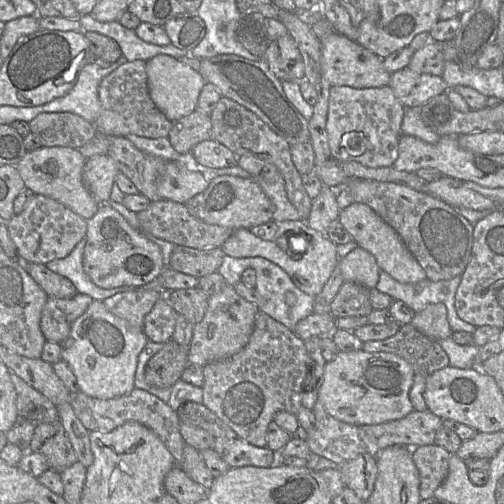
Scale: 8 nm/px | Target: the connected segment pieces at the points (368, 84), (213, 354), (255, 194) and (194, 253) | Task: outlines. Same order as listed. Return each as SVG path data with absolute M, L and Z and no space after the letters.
M336 31L321 38L320 44L322 72L331 86L357 89L388 86L391 73L385 69L383 59L372 51Z
M225 285L218 293L209 296L208 307L199 323L194 325L188 350L188 363L201 367L232 356L243 349L253 332L258 306L239 296L233 286Z
M221 175L208 187L185 203L189 212L202 221L237 230L251 229L272 220L274 206L260 186L253 180L232 175Z
M176 245L170 256L170 268L197 278L216 272L222 264L221 247L197 249Z

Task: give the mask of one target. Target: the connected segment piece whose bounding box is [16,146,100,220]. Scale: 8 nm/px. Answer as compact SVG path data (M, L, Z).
M41 146L30 152L26 151L16 165L16 169L26 188L35 195L50 197L88 220L98 211L100 205L83 183L83 168L86 160L75 148Z

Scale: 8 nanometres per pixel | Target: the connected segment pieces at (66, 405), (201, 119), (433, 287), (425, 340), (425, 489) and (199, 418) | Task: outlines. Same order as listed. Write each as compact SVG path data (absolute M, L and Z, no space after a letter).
M69 401L58 404L57 409L59 420L66 431L78 460L87 468L94 460L89 430L78 419Z
M199 110L172 122L168 139L181 155L189 155L199 142L211 138L211 119Z
M380 269L379 281L375 287L388 294L393 300L401 300L415 313L429 304L443 303L447 309L447 321L452 332L473 333L475 326L461 320L455 309L455 294L461 282L461 275L450 280L433 282L427 278L416 284L403 284Z
M411 323L401 325L397 333L387 339L364 342L362 350L394 353L402 357L415 373L425 375L450 365L439 342L419 332Z
M431 444L412 448L411 454L420 477L420 497L432 498L448 474L451 453Z
M186 401L176 410L179 420L200 427L215 438L238 438L237 434L202 403Z

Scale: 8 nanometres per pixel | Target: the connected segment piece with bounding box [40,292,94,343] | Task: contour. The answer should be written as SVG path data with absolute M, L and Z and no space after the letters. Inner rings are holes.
M79 292L71 298L48 296L40 319L46 340L62 343L69 335L72 322L86 311L93 300L91 296Z

